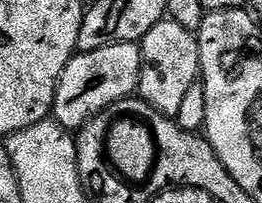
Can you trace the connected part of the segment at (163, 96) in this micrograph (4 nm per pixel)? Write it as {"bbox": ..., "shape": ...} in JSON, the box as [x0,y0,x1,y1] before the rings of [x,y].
{"bbox":[137,19,200,118],"shape":[[[164,19],[148,31],[141,39],[142,46],[142,74],[138,84],[137,96],[147,101],[156,111],[166,117],[177,118],[180,102],[184,95],[188,95],[188,87],[192,87],[200,77],[198,64],[198,38],[190,33],[178,21]]]}

